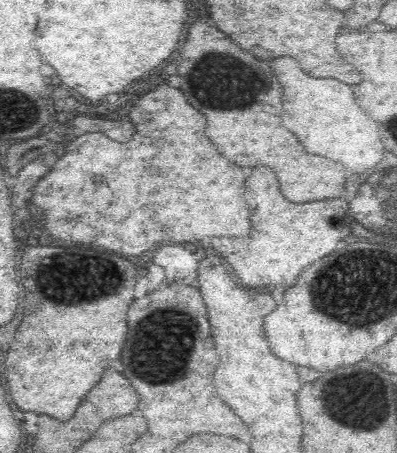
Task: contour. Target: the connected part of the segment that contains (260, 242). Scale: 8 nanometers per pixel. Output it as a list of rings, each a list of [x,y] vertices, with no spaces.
[[[254,167],[252,175],[246,181],[246,203],[250,203],[252,223],[256,231],[252,237],[212,237],[210,243],[214,249],[226,257],[230,265],[234,265],[236,275],[242,279],[242,285],[258,287],[258,285],[294,285],[296,277],[304,267],[318,261],[320,257],[338,249],[342,235],[350,233],[350,217],[346,215],[348,199],[328,199],[314,203],[292,203],[288,201],[278,185],[276,173],[266,167]]]

